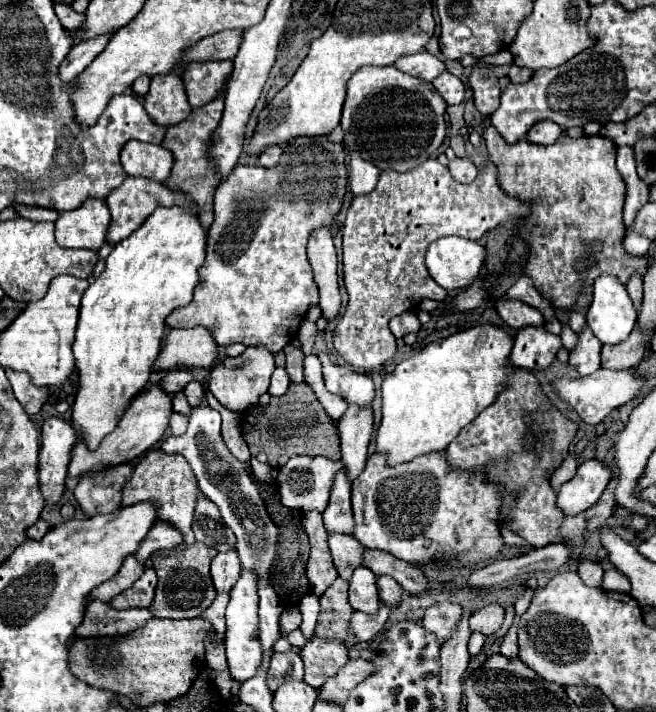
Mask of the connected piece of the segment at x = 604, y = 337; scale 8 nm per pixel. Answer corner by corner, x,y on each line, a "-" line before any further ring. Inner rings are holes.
613,274
597,276
587,324
601,344
619,344
627,340
635,322
637,312
625,284

